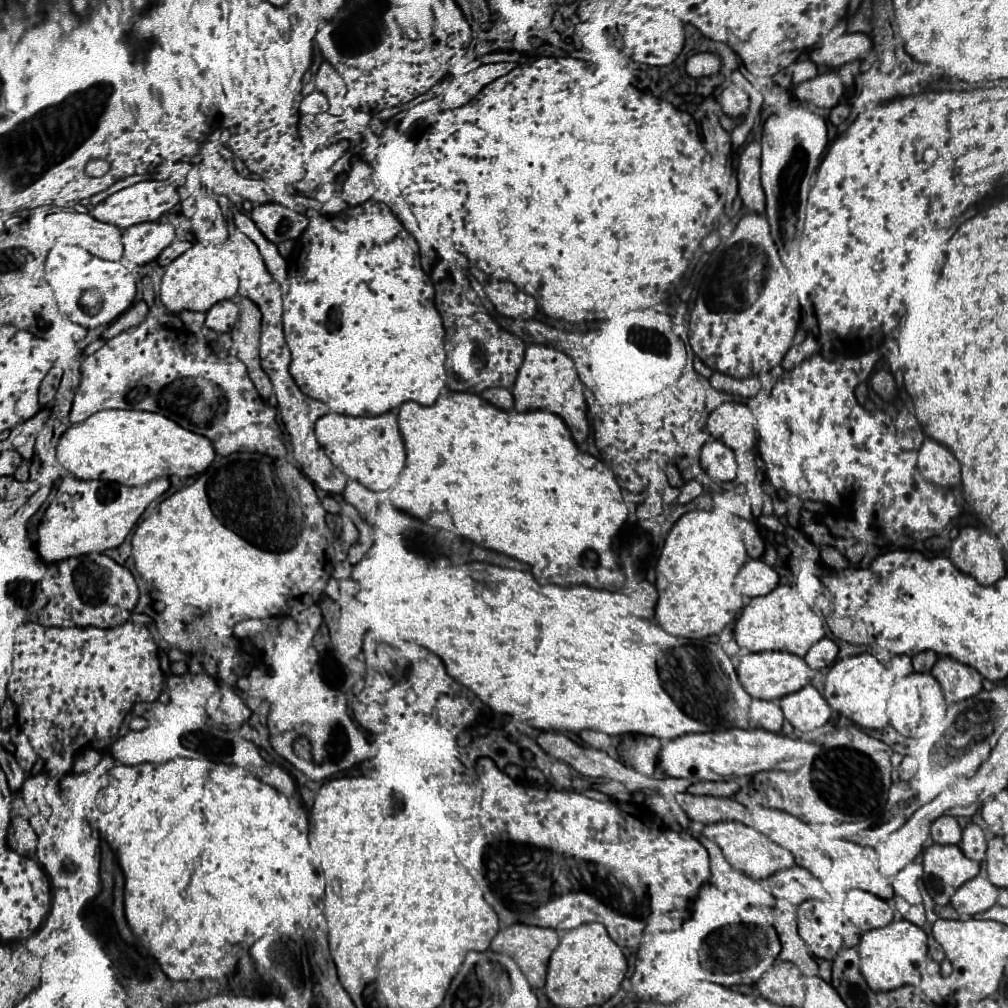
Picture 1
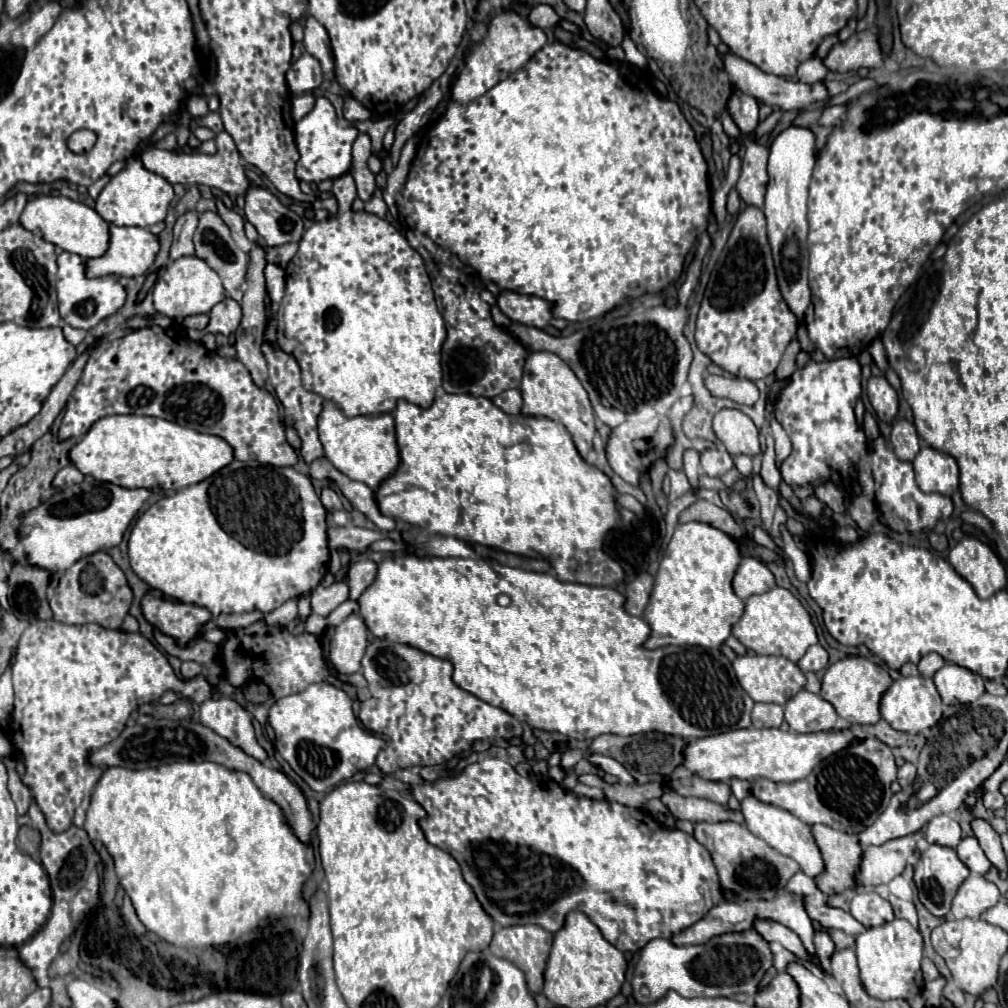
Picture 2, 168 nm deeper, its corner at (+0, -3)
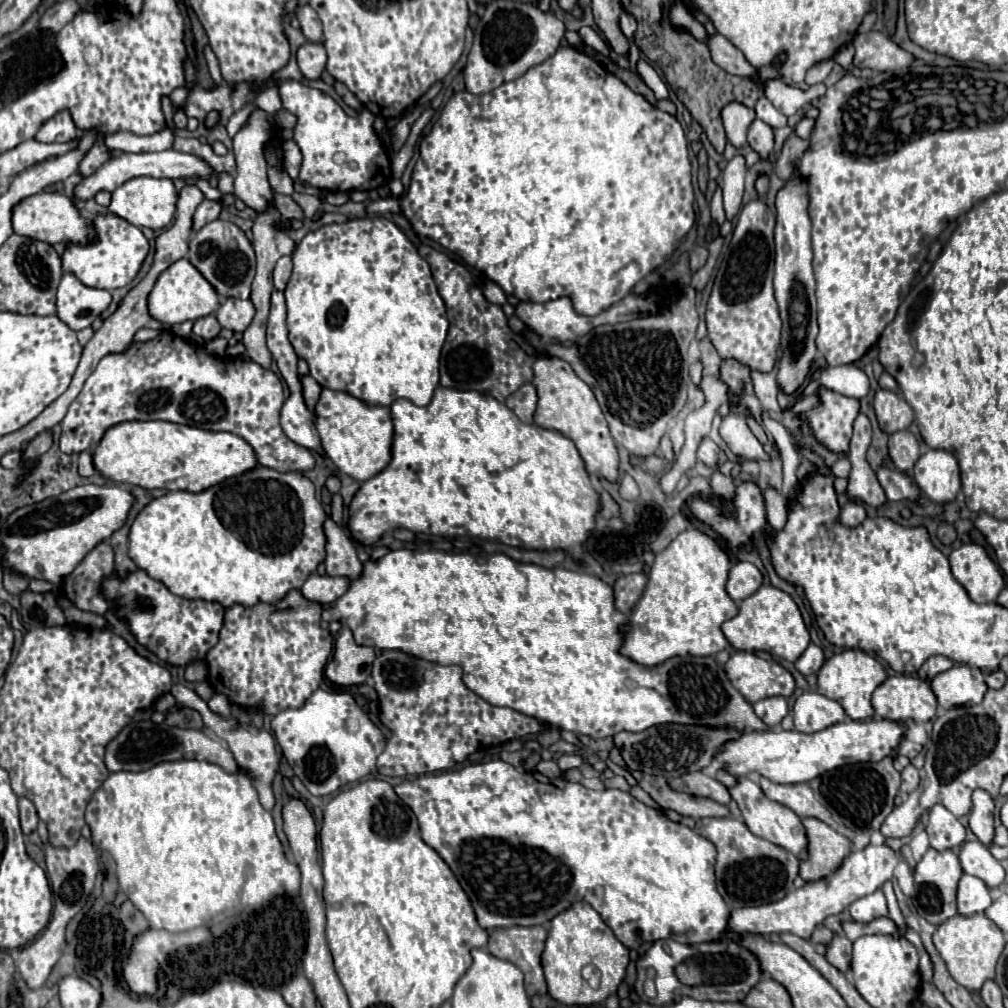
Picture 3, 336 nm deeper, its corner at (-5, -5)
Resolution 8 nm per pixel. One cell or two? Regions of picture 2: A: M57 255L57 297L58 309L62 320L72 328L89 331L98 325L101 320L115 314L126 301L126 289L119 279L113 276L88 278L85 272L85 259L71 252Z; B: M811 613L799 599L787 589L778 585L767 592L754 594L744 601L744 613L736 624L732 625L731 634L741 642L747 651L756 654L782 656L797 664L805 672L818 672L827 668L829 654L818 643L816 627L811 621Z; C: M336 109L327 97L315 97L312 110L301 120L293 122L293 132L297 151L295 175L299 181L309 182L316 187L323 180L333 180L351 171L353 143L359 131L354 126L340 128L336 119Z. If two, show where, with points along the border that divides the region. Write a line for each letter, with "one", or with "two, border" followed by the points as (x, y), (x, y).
A: one
B: two, border (817, 643), (810, 645), (795, 663)
C: one

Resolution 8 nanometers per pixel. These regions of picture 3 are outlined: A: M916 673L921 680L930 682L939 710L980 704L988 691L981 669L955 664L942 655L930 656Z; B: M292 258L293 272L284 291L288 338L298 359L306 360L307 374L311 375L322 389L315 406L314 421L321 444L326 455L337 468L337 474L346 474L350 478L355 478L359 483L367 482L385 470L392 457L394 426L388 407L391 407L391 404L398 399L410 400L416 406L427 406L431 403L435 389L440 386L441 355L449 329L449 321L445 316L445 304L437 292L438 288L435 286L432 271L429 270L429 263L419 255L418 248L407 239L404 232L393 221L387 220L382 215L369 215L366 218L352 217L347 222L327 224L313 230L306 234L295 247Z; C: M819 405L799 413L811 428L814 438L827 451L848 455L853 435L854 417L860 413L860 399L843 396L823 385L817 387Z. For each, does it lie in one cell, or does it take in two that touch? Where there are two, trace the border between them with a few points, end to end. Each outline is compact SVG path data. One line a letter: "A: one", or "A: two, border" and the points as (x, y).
A: two, border (955, 664), (941, 671), (930, 682)
B: two, border (322, 389), (329, 388), (344, 391), (367, 404), (387, 407)
C: one

